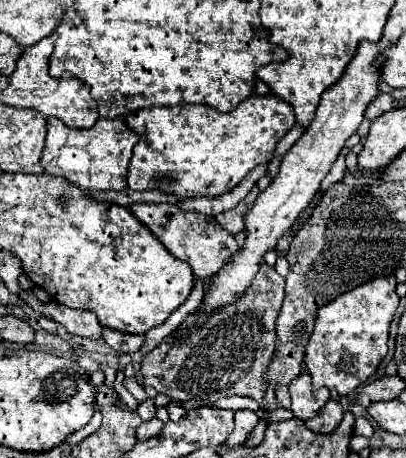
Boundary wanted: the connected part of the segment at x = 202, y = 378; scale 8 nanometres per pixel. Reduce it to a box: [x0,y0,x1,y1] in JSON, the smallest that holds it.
[140,261,284,403]

